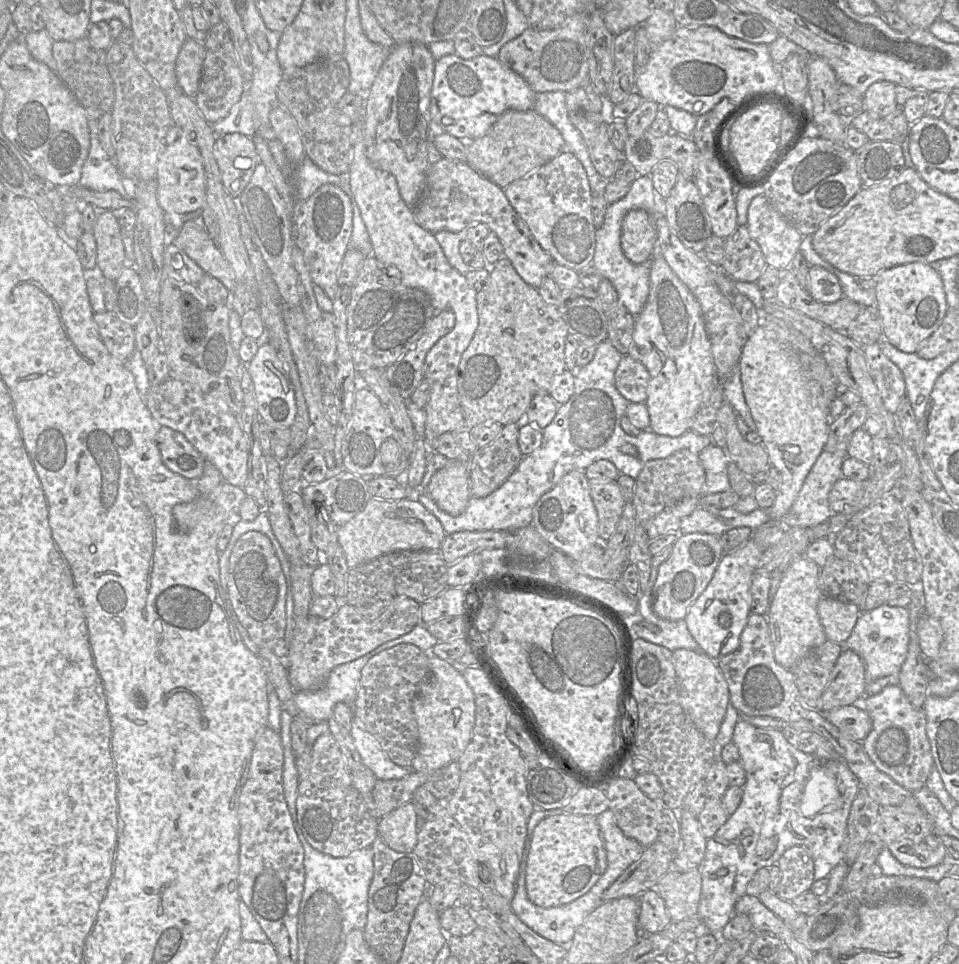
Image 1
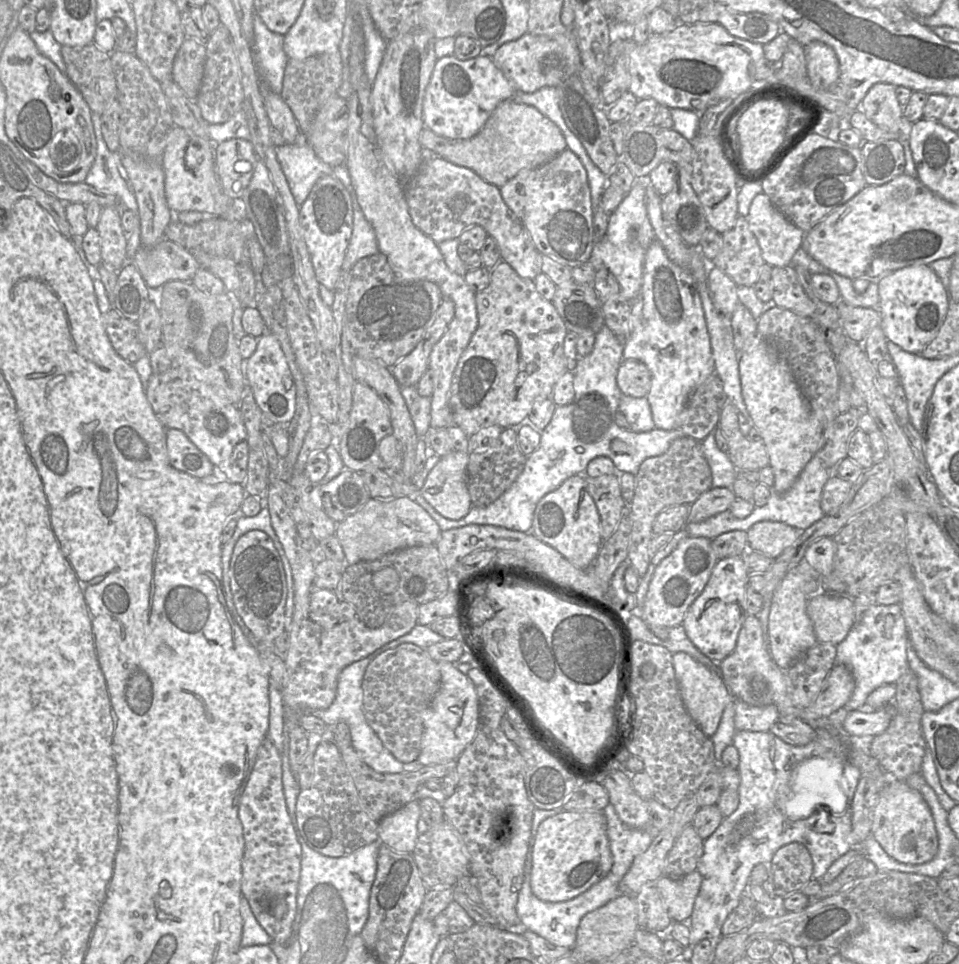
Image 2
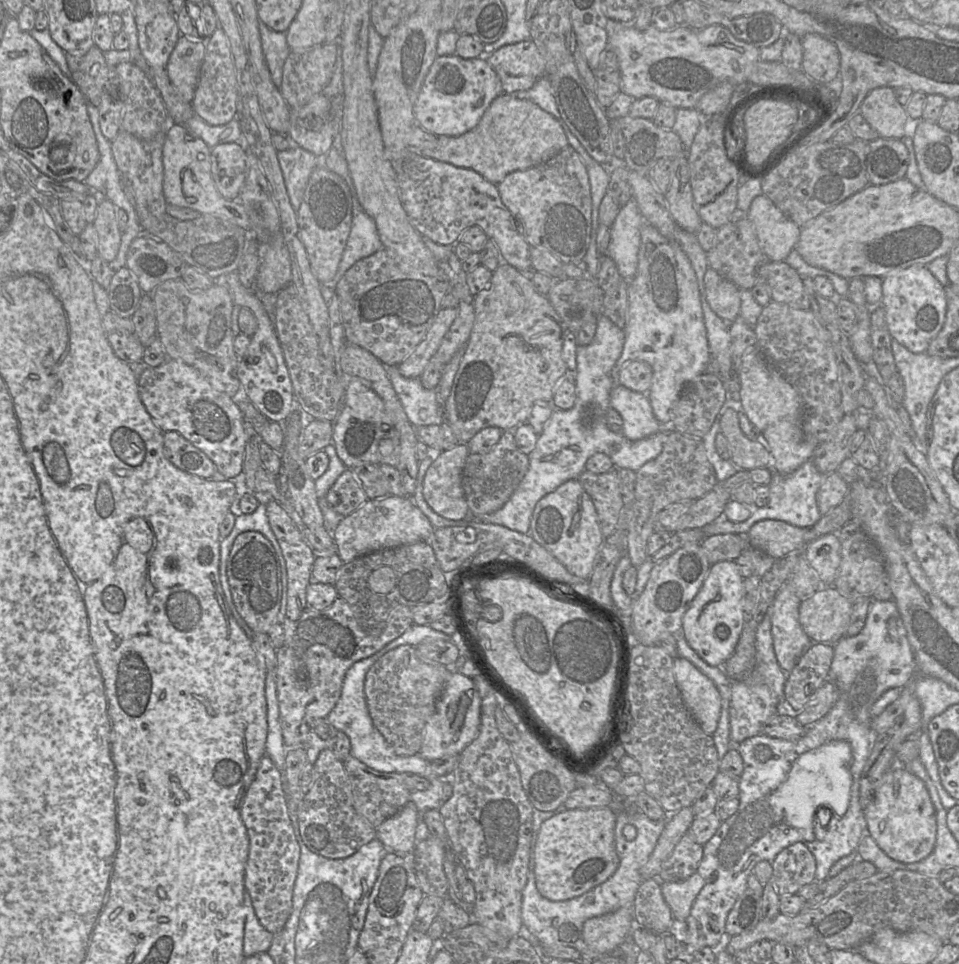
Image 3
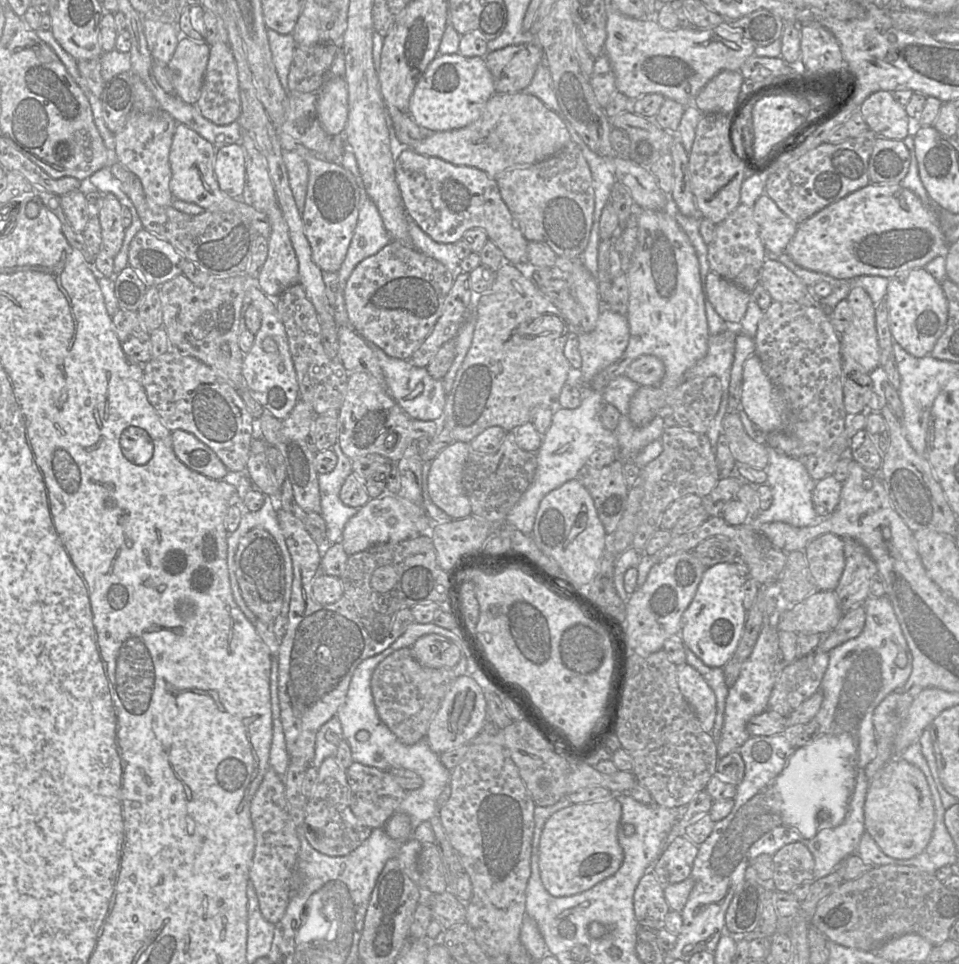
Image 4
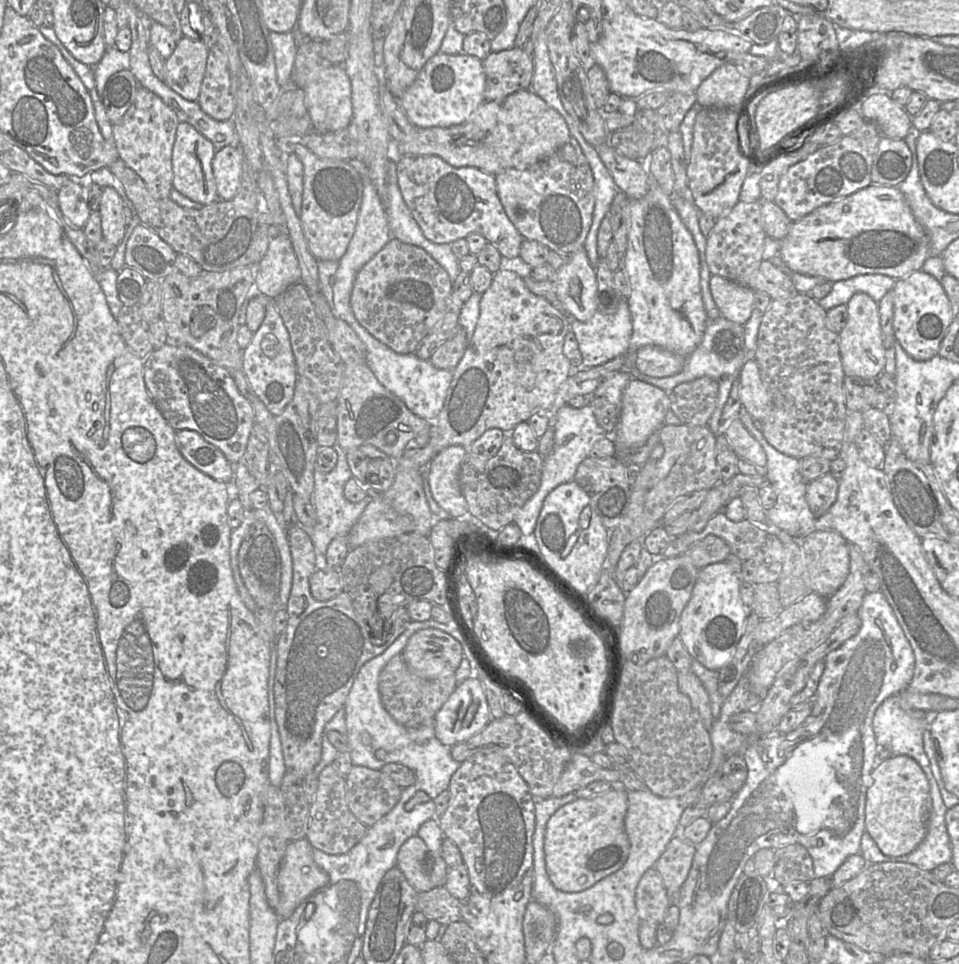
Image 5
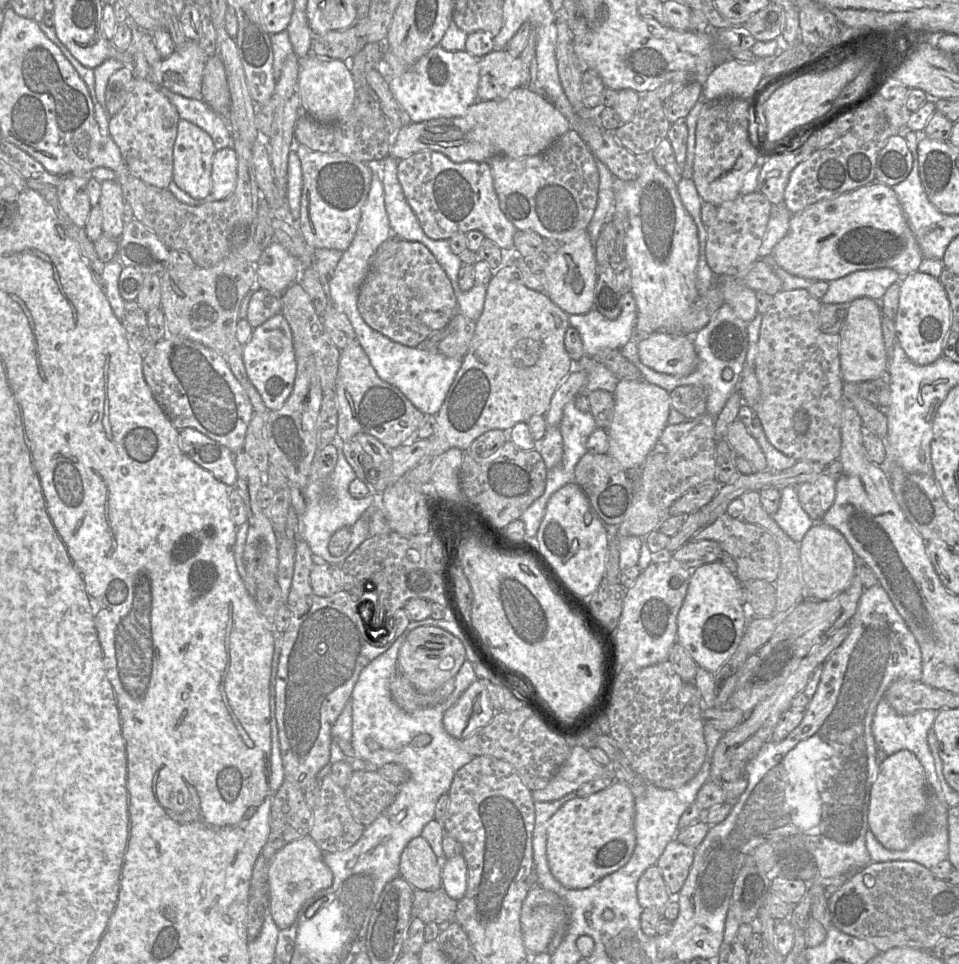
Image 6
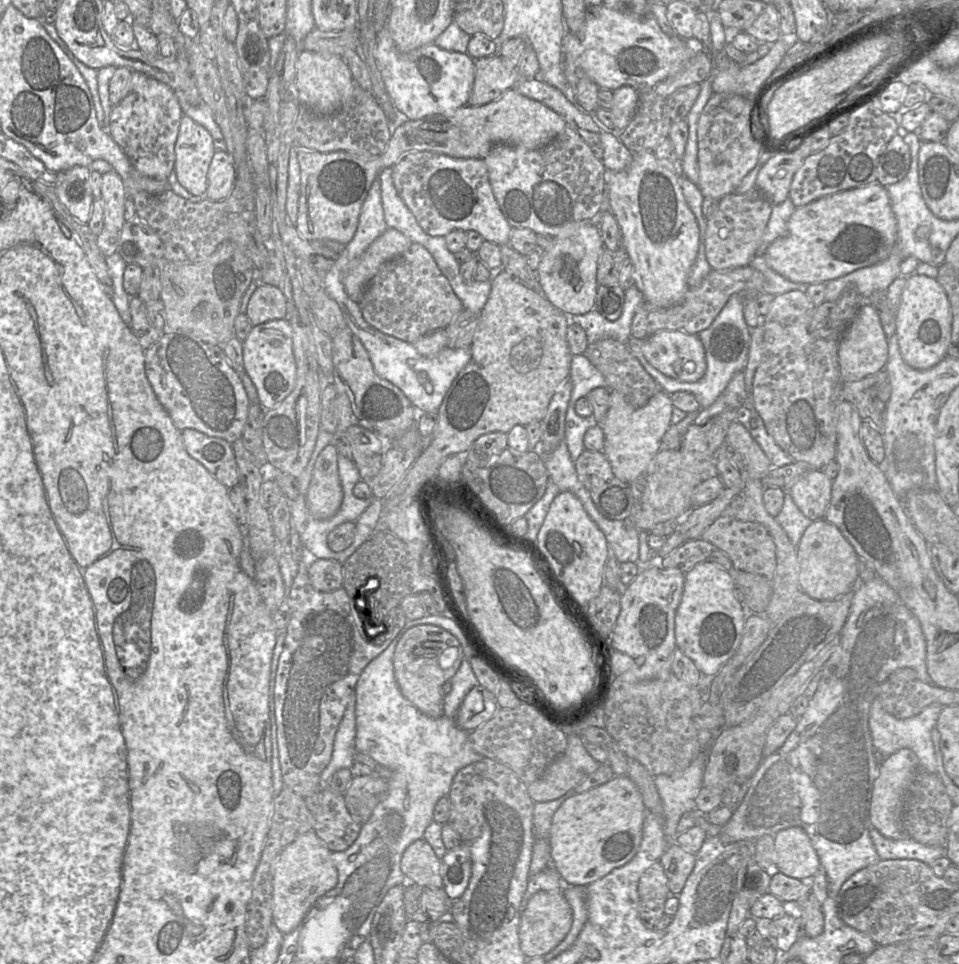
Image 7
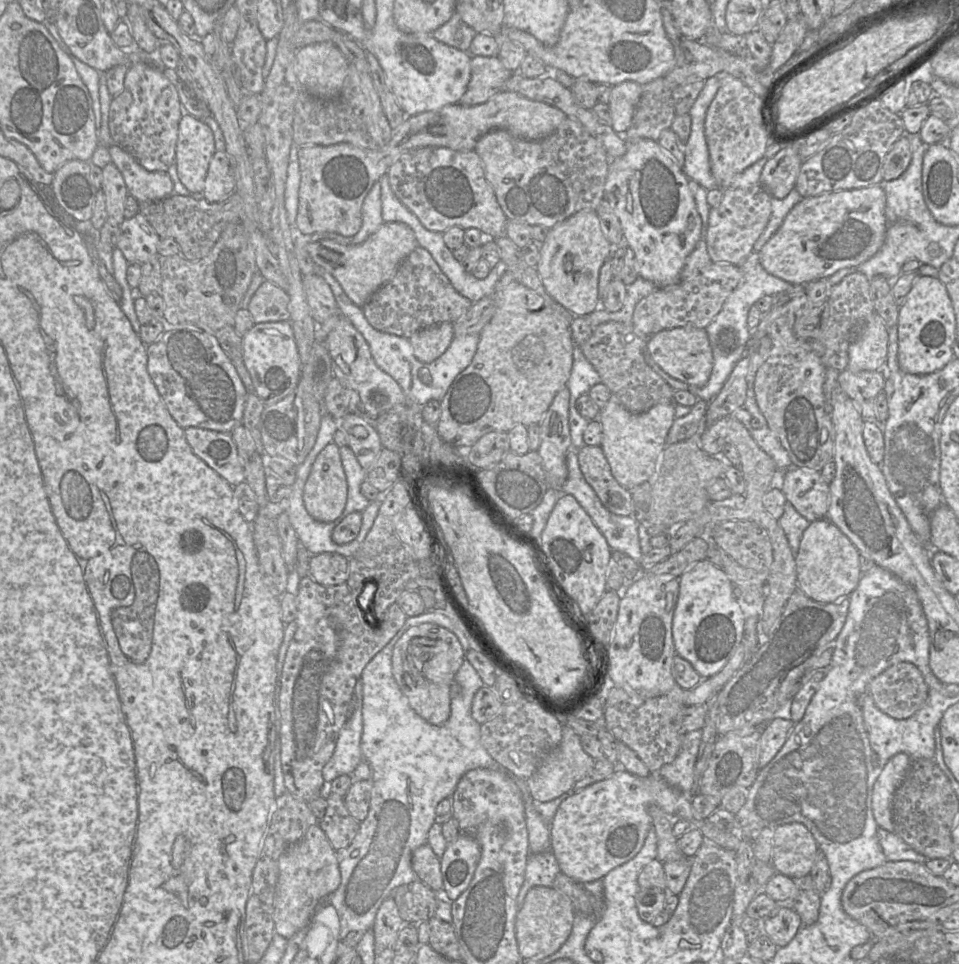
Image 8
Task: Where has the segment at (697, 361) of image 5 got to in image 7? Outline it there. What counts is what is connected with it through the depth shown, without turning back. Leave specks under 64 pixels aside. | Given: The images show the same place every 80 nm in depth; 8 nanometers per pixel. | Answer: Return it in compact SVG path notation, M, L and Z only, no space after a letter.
M734 293L714 321L698 334L705 349L707 368L704 376L696 382L676 380L662 374L654 368L646 360L642 352L642 345L645 339L631 337L626 342L627 346L633 356L639 360L646 372L654 378L662 390L670 395L677 391L690 392L695 396L702 409L707 408L721 395L732 376L738 371L743 371L746 366L751 328L748 327L744 319L743 304L745 297L746 295L744 293Z

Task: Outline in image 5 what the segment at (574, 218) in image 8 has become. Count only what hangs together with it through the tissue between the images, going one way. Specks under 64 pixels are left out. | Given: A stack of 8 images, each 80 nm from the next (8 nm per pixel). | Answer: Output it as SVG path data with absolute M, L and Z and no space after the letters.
M584 248L572 253L567 261L555 271L551 281L563 311L571 318L587 322L597 312L596 268L591 265Z

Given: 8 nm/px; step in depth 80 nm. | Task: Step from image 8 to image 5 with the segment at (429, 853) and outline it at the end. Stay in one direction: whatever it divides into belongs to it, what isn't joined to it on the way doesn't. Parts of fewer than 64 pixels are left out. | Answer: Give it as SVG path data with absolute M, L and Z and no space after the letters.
M410 837L401 845L396 866L416 891L434 888L429 875L429 850L420 837Z

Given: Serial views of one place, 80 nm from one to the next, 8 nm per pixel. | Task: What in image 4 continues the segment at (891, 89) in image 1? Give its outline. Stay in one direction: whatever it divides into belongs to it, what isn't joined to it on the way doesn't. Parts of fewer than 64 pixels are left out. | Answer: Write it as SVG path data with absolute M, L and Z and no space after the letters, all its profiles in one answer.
M889 91L872 93L861 104L859 112L869 129L879 137L903 141L908 135L909 116Z

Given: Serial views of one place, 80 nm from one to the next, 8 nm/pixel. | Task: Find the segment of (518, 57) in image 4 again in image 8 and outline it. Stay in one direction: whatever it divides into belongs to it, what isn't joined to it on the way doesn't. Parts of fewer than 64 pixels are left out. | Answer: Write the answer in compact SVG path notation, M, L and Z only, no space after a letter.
M472 56L471 77L459 104L474 106L487 102L503 90L507 79L513 74L498 56Z

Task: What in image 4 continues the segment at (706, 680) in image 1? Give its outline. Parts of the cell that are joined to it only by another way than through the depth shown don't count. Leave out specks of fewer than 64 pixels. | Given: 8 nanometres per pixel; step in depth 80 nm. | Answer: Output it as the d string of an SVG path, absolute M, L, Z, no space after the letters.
M687 663L677 666L676 678L681 694L695 712L702 729L710 733L716 716L716 697L702 675Z

